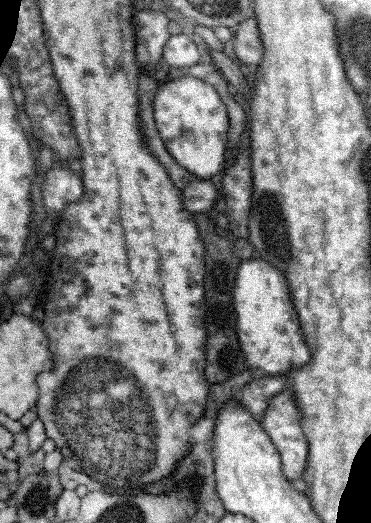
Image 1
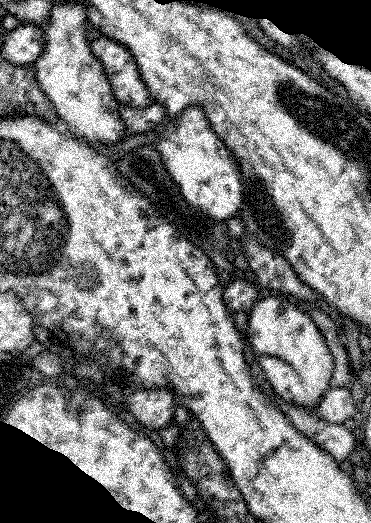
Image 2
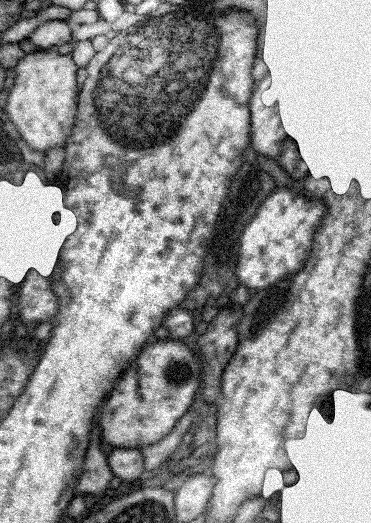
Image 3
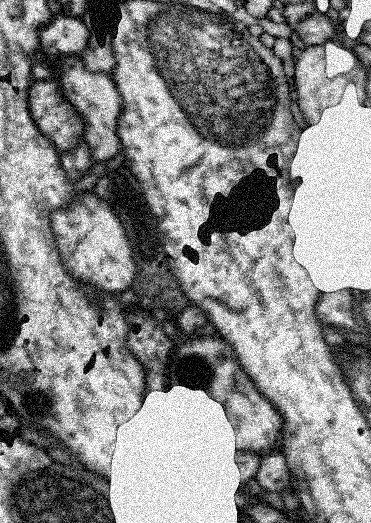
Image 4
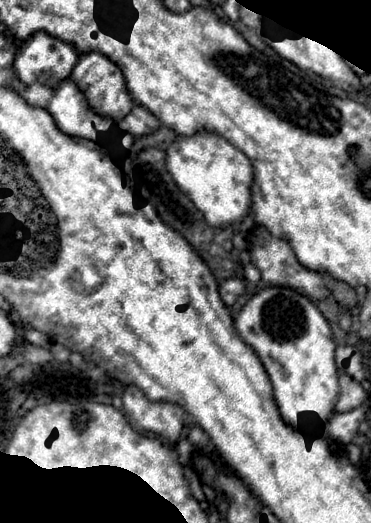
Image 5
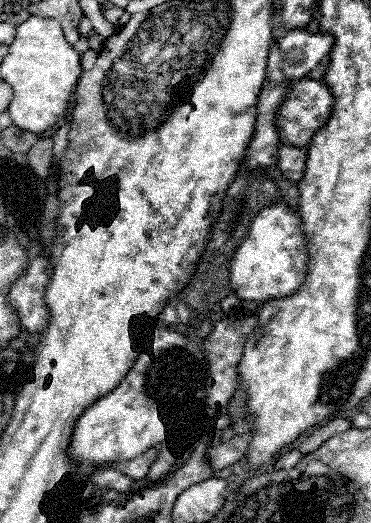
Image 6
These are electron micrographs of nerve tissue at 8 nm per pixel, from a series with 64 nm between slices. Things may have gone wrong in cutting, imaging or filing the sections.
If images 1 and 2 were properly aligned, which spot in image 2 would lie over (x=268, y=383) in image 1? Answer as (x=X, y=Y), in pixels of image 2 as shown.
(x=151, y=119)

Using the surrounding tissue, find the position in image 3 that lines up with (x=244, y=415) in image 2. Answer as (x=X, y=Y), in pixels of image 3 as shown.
(x=73, y=383)

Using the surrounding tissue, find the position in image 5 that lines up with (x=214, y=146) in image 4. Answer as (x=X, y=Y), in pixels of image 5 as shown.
(x=68, y=239)

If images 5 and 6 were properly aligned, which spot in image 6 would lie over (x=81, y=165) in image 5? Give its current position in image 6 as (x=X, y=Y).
(x=229, y=127)

